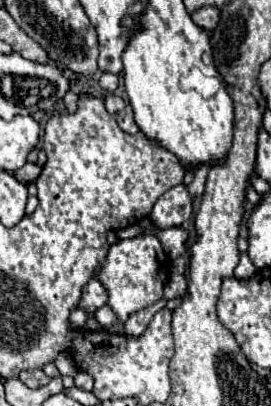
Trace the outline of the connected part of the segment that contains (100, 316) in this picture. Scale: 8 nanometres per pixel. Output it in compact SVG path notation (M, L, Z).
M104 304L102 308L98 308L98 310L94 312L94 318L96 318L96 322L98 322L102 328L110 328L112 324L118 322L116 314L112 312L112 308L110 308L108 304Z

